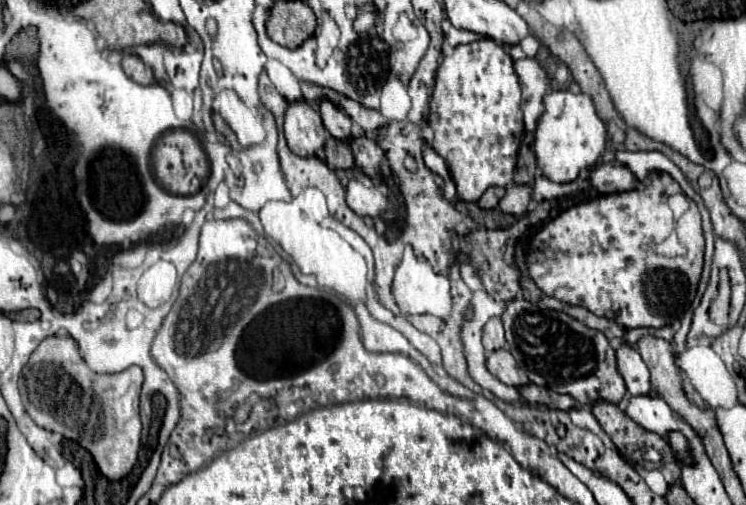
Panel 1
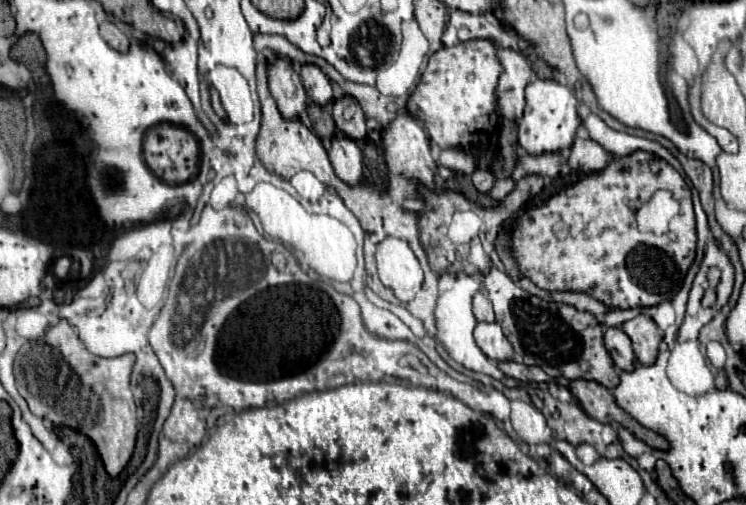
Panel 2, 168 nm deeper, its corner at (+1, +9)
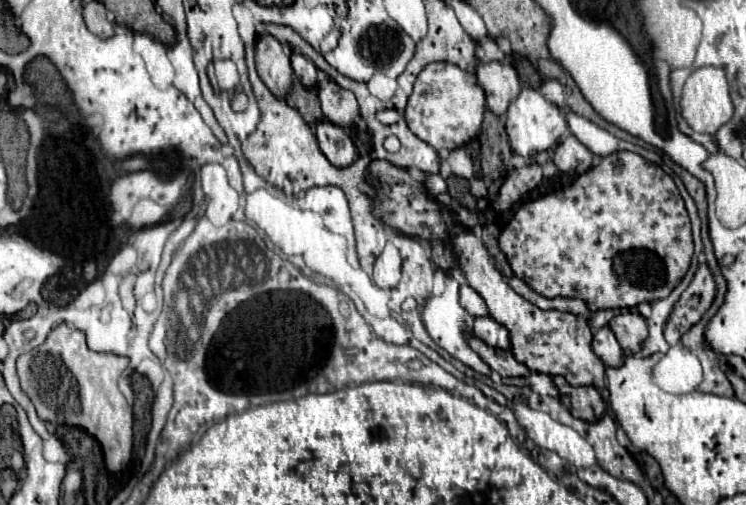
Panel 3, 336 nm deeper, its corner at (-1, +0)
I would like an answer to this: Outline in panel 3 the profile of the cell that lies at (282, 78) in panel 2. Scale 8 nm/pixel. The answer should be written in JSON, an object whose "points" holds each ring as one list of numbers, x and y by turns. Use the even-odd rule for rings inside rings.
{"points":[[259,35,255,41,255,65,261,81,277,97,285,97,293,83,289,55,273,35]]}

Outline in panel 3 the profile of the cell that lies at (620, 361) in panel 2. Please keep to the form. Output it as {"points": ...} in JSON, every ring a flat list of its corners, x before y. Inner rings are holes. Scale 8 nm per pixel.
{"points":[[603,327,603,329,599,329,593,335,591,347,593,347,593,353,603,361,603,365,607,365,607,367,619,367,623,363,623,349,617,343,617,339,611,333,609,327]]}

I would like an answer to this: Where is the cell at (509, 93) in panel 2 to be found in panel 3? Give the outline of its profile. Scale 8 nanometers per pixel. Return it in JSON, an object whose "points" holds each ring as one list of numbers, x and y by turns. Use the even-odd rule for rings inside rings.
{"points":[[499,61,479,63,475,77,477,77,477,85,485,91,487,107,495,115,503,115,509,103,521,91,517,71,511,65,501,65]]}

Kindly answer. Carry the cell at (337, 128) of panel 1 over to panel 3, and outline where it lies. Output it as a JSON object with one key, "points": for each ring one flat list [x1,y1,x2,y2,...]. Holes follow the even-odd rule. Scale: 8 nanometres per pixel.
{"points":[[293,53,291,55,291,67,303,85,307,85,307,87,317,85,317,67,313,65,311,59,303,57,301,53]]}

